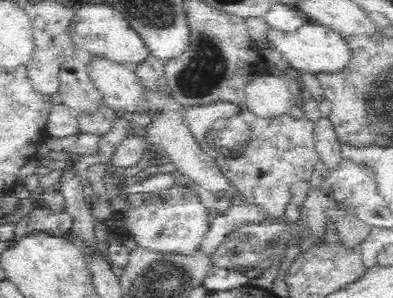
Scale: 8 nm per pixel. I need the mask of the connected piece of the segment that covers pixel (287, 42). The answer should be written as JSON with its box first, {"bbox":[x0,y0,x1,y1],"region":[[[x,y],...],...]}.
{"bbox":[267,20,352,76],"region":[[[306,20],[304,25],[301,25],[294,33],[284,34],[277,32],[274,28],[267,31],[267,42],[277,47],[277,51],[282,53],[293,73],[297,76],[300,73],[316,76],[318,74],[336,75],[349,66],[352,61],[351,47],[346,39],[341,38],[336,32],[328,29],[328,27],[313,23]]]}

